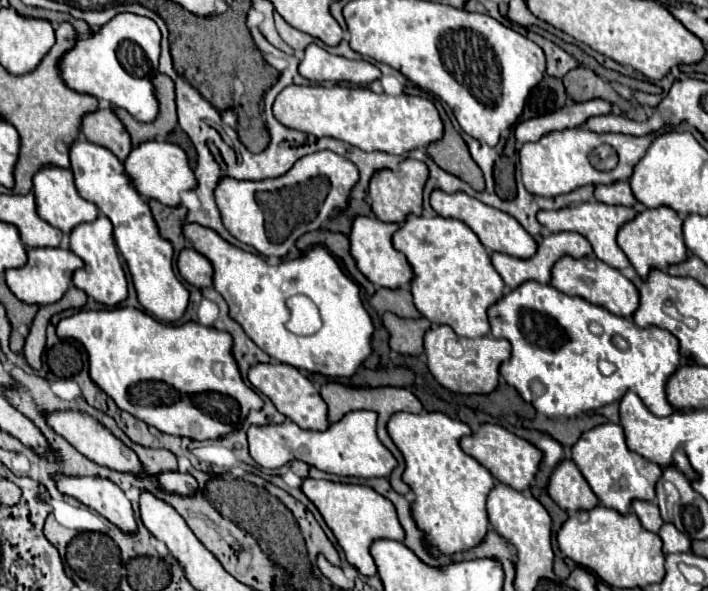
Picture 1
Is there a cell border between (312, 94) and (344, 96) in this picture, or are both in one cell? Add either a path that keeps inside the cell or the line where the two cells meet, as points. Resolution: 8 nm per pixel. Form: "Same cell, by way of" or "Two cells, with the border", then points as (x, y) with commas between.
Same cell, by way of (328, 92)

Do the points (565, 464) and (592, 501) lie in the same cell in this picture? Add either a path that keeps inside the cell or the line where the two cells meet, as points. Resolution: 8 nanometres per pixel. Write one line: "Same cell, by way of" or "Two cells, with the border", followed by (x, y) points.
Same cell, by way of (584, 488)

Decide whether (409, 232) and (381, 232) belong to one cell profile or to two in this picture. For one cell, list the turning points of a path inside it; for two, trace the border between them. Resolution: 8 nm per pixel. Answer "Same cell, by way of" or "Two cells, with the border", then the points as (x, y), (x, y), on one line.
Two cells, with the border (401, 224), (401, 227), (393, 234), (392, 245), (406, 256), (408, 265), (412, 268), (413, 279), (408, 287)

